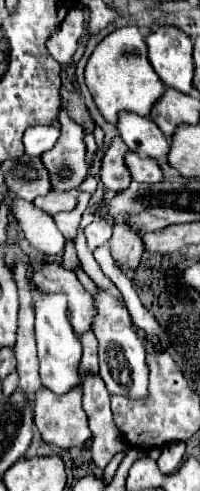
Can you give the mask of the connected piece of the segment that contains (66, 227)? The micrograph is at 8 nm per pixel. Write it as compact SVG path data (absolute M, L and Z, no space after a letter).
M80 193L78 195L78 207L74 211L68 211L68 213L56 213L54 215L54 221L58 225L60 231L64 231L64 237L66 239L76 239L76 229L80 225L80 215L86 211L88 207L88 201L90 201L90 193Z

